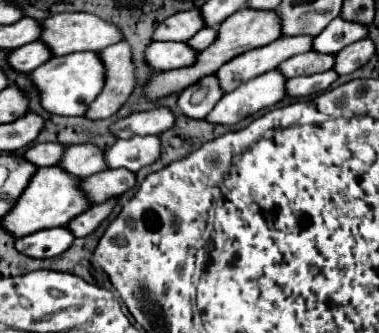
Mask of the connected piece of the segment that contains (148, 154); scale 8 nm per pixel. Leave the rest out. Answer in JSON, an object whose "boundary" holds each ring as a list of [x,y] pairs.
{"boundary":[[[131,136],[129,140],[117,140],[111,150],[105,150],[107,168],[127,168],[139,172],[139,168],[153,164],[159,158],[157,136]]]}

